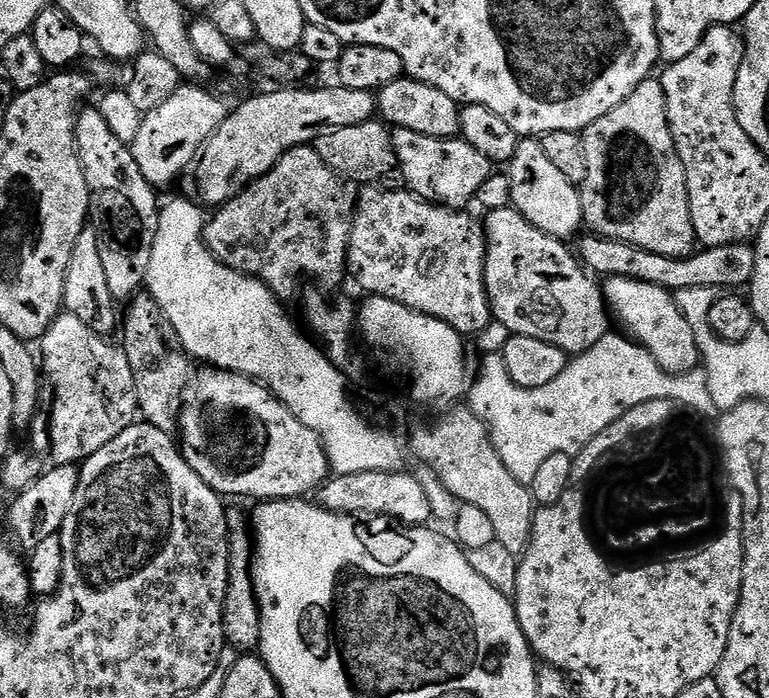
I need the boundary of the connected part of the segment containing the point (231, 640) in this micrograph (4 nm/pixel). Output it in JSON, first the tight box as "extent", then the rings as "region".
{"extent":[222,506,260,654],"region":[[[234,506],[228,508],[226,518],[228,527],[228,581],[226,598],[222,606],[222,626],[224,638],[229,649],[237,648],[240,654],[252,654],[260,646],[260,611],[254,594],[252,581],[252,557],[254,555],[254,536],[250,531],[250,516],[246,511]]]}

